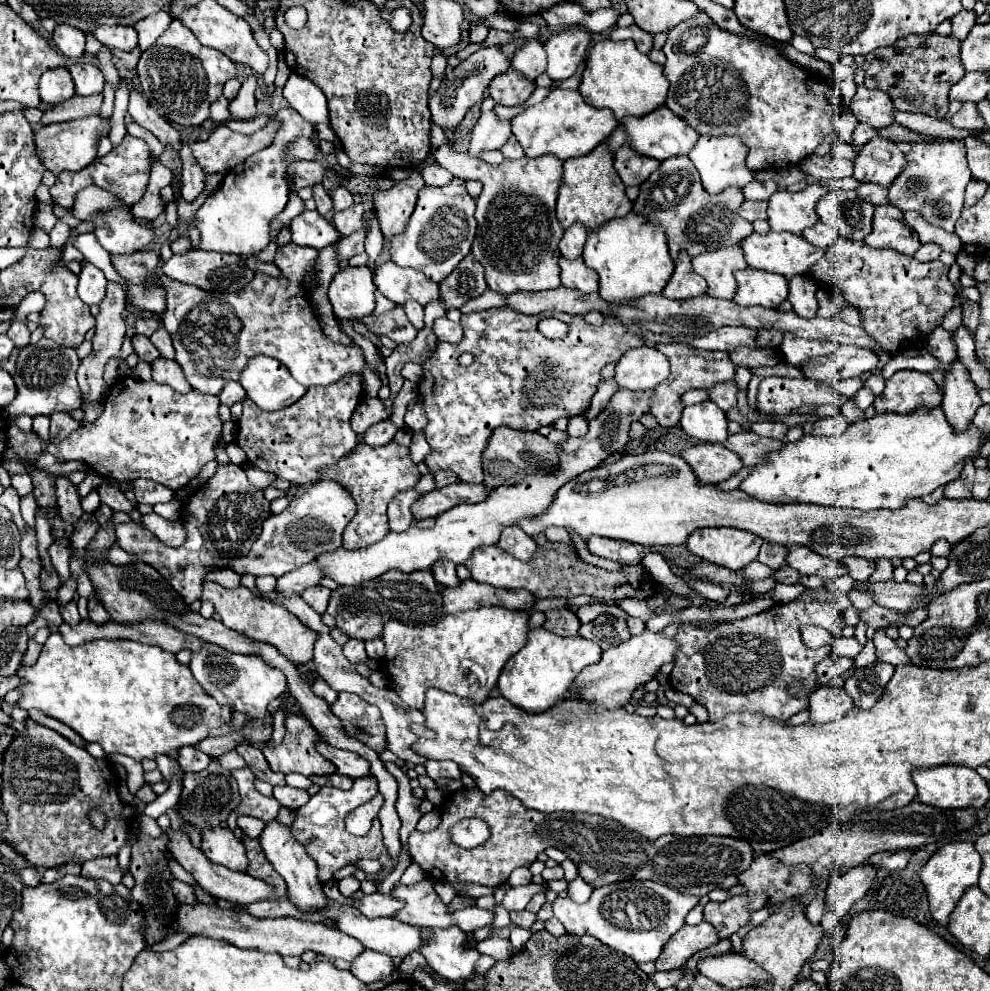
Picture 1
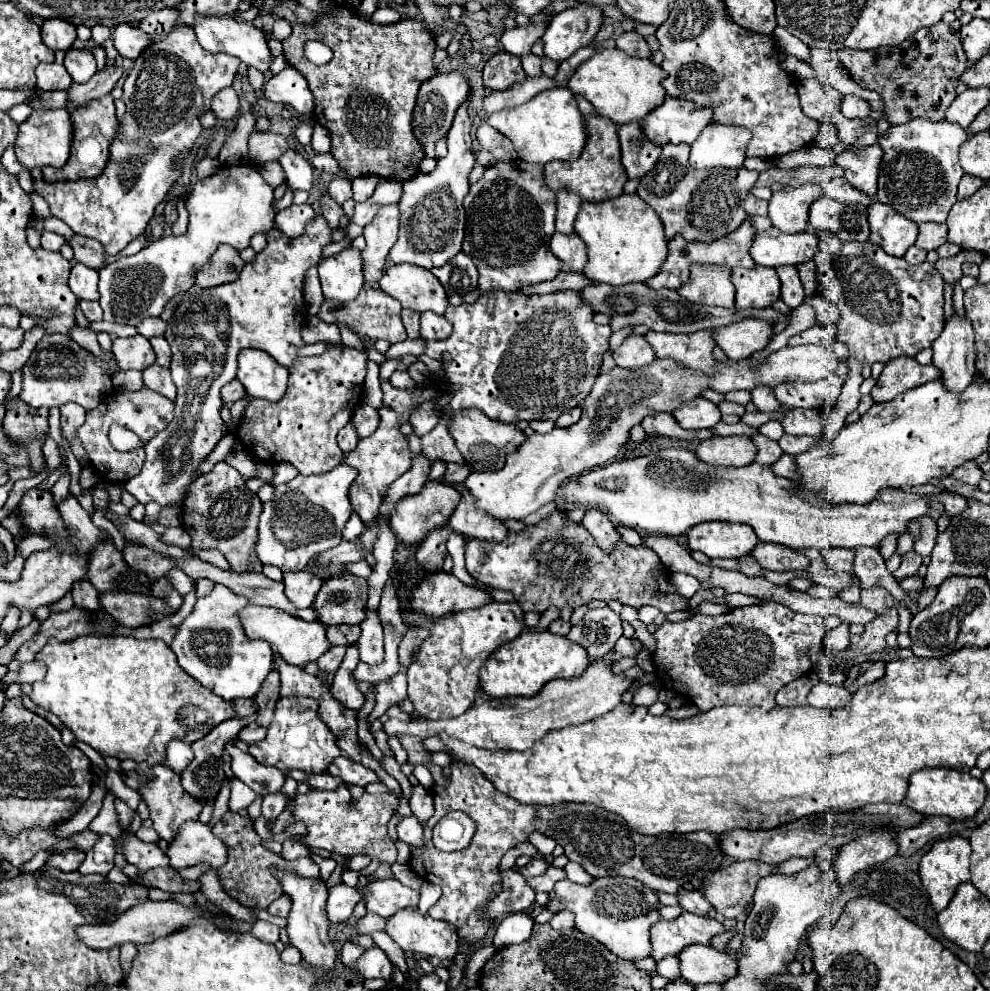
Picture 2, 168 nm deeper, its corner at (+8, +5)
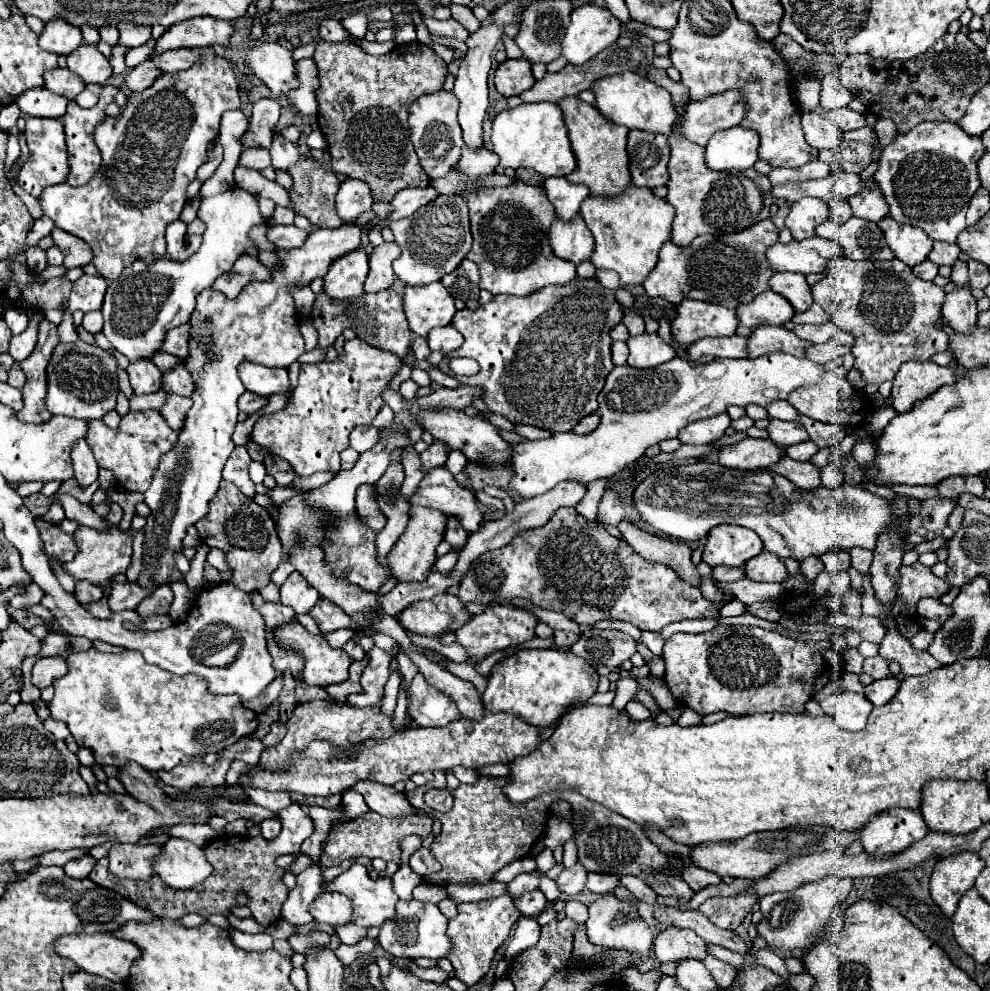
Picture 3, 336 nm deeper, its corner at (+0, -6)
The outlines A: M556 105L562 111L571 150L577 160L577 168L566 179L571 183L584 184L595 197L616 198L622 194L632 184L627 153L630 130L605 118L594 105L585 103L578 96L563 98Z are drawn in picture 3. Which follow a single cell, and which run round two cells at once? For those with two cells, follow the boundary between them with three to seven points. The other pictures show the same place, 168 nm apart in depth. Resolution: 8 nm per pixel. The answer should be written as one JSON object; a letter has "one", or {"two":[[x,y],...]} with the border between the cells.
{"A":"one"}

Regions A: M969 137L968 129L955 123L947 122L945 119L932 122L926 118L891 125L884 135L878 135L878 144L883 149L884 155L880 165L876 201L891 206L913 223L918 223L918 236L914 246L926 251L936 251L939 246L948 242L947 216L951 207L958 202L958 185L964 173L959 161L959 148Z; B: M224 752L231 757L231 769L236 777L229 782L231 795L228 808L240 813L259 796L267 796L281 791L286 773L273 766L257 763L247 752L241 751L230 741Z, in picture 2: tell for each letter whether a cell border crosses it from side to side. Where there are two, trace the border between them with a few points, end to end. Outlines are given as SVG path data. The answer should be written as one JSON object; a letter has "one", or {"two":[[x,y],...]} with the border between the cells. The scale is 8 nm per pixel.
{"A":{"two":[[918,223],[928,221],[945,223]]},"B":{"two":[[235,778],[249,785],[260,795]]}}

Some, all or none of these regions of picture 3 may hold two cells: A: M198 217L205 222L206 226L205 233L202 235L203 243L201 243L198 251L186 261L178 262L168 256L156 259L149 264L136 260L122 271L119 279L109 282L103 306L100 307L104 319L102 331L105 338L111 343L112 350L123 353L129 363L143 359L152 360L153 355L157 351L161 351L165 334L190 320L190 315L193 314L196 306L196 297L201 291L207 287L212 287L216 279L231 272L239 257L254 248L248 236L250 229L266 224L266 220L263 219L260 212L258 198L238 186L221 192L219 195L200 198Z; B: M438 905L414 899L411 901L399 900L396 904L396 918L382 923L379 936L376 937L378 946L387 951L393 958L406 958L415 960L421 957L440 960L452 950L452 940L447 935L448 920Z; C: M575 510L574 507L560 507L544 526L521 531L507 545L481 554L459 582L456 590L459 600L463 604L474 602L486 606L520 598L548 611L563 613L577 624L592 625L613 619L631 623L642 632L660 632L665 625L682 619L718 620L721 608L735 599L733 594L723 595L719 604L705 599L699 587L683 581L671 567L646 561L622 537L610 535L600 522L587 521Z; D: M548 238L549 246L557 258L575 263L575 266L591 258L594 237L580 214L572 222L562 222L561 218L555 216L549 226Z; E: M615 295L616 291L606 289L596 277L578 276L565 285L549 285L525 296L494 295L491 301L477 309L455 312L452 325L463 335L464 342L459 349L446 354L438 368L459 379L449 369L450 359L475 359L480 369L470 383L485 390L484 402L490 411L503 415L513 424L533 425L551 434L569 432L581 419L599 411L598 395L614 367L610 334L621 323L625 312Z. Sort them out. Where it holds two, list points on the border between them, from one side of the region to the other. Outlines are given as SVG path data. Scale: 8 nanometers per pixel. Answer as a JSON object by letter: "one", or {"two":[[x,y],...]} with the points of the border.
{"A":"one","B":"one","C":"one","D":"one","E":"one"}

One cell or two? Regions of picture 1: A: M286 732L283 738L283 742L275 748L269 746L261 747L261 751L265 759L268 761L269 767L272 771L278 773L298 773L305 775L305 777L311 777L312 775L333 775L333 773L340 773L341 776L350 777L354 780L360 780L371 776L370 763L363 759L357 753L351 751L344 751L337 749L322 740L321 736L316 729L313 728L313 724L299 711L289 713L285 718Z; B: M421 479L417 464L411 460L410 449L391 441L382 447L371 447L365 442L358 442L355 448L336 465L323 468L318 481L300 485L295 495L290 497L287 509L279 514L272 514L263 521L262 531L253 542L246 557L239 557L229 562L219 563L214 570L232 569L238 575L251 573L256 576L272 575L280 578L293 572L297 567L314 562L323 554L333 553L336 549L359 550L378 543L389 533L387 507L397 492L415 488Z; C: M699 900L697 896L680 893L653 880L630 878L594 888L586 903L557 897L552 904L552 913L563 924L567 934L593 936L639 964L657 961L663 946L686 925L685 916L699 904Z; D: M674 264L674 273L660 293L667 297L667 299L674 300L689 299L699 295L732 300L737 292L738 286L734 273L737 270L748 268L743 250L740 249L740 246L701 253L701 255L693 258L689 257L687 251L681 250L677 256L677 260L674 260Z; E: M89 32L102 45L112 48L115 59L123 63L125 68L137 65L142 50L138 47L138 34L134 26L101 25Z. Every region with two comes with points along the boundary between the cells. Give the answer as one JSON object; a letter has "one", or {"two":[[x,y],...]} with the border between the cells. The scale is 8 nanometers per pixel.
{"A":{"two":[[321,740],[315,747],[332,763],[336,771]]},"B":{"two":[[319,480],[337,480],[350,492],[356,504],[354,517],[341,535],[342,547]]},"C":"one","D":{"two":[[692,258],[690,260],[691,268],[703,278],[705,283],[704,294]]},"E":{"two":[[137,47],[131,51],[121,51],[118,48],[112,50]]}}

